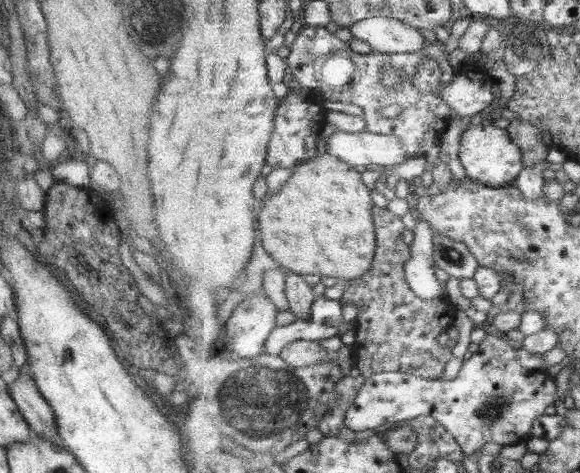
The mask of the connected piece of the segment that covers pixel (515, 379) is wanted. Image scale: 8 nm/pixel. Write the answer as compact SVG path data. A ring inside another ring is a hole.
M489 334L479 344L478 351L464 361L464 367L455 380L429 380L404 372L380 372L372 376L361 387L357 399L347 411L345 424L355 433L367 430L374 432L385 423L415 420L421 415L432 416L448 429L448 433L461 445L465 455L473 455L487 443L495 443L501 447L526 443L533 437L533 421L541 417L545 409L553 406L557 399L557 385L551 371L523 368L517 359L516 349L507 340Z

